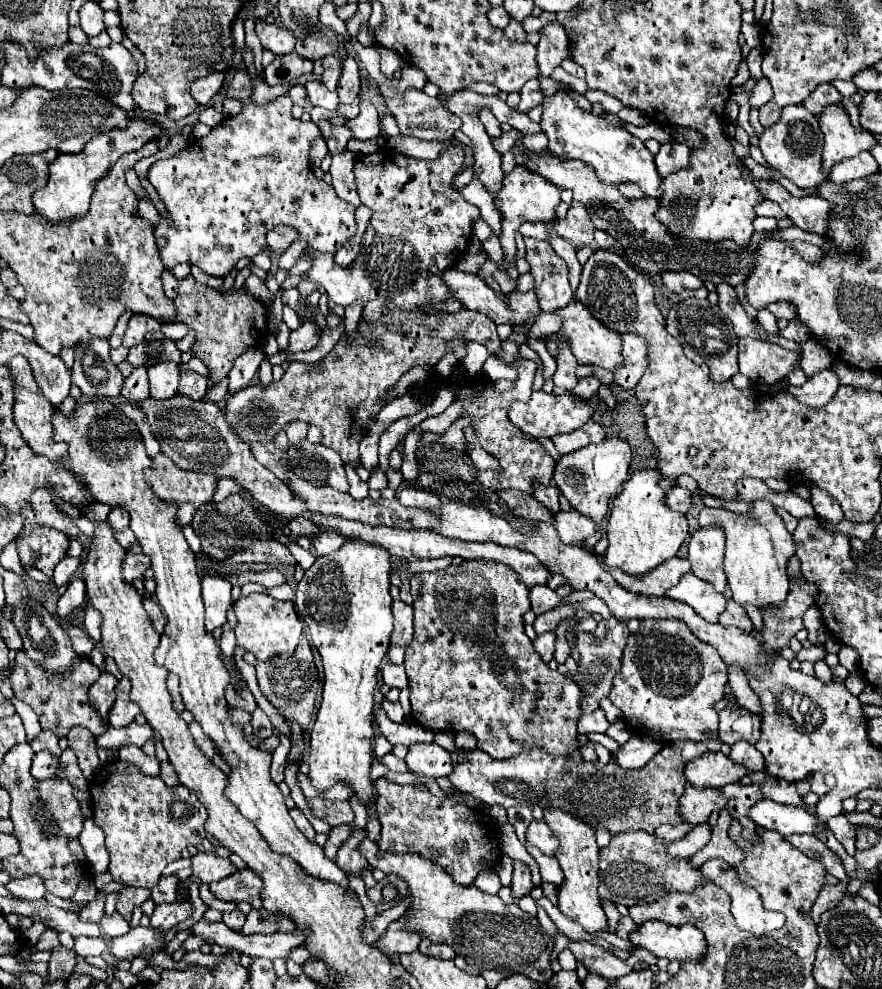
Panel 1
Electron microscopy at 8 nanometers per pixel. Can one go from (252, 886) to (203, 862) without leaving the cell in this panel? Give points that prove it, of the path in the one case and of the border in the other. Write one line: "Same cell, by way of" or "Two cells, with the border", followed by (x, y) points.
Two cells, with the border (209, 884), (224, 880), (226, 877), (232, 876), (232, 873), (235, 873), (237, 870)

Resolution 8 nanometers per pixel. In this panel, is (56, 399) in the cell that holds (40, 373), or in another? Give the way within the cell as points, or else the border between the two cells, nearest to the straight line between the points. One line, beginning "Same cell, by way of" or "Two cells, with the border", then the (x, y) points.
Same cell, by way of (46, 387)

